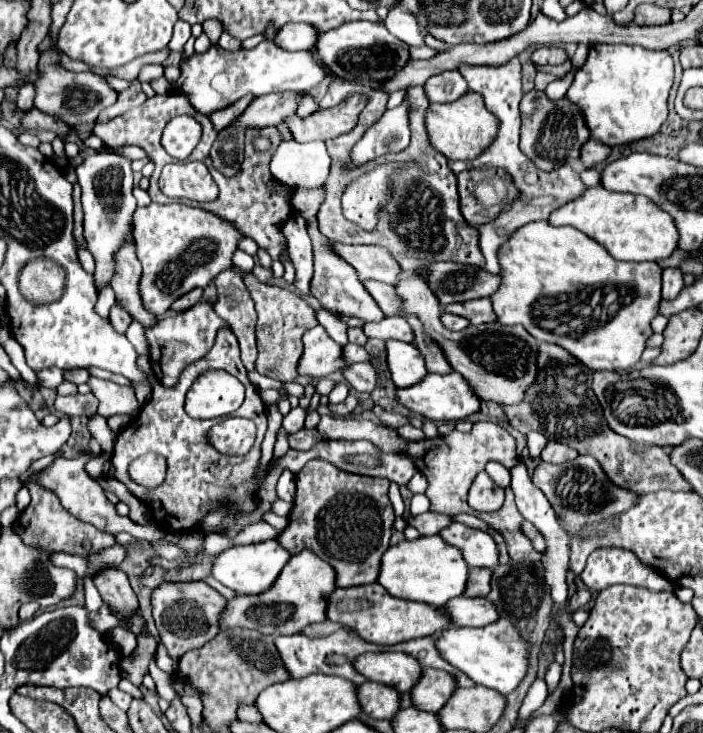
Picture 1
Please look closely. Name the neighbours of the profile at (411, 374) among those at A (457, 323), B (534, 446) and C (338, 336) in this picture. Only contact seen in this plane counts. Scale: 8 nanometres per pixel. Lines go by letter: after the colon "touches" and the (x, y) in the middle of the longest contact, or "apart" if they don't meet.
A: apart
B: apart
C: apart

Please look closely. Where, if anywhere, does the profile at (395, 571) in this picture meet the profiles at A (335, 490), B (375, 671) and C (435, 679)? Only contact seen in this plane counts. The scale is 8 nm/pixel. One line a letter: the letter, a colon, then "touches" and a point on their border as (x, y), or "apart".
A: touches (380, 562)
B: apart
C: apart

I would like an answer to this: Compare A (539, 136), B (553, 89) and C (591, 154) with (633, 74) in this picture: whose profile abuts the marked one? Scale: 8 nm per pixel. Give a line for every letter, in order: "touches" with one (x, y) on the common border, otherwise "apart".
A: touches (579, 113)
B: touches (569, 86)
C: touches (600, 141)

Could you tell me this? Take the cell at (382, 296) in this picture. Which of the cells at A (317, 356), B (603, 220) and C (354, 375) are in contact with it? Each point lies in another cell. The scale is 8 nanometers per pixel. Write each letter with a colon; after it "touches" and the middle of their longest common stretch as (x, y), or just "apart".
A: apart
B: apart
C: apart

